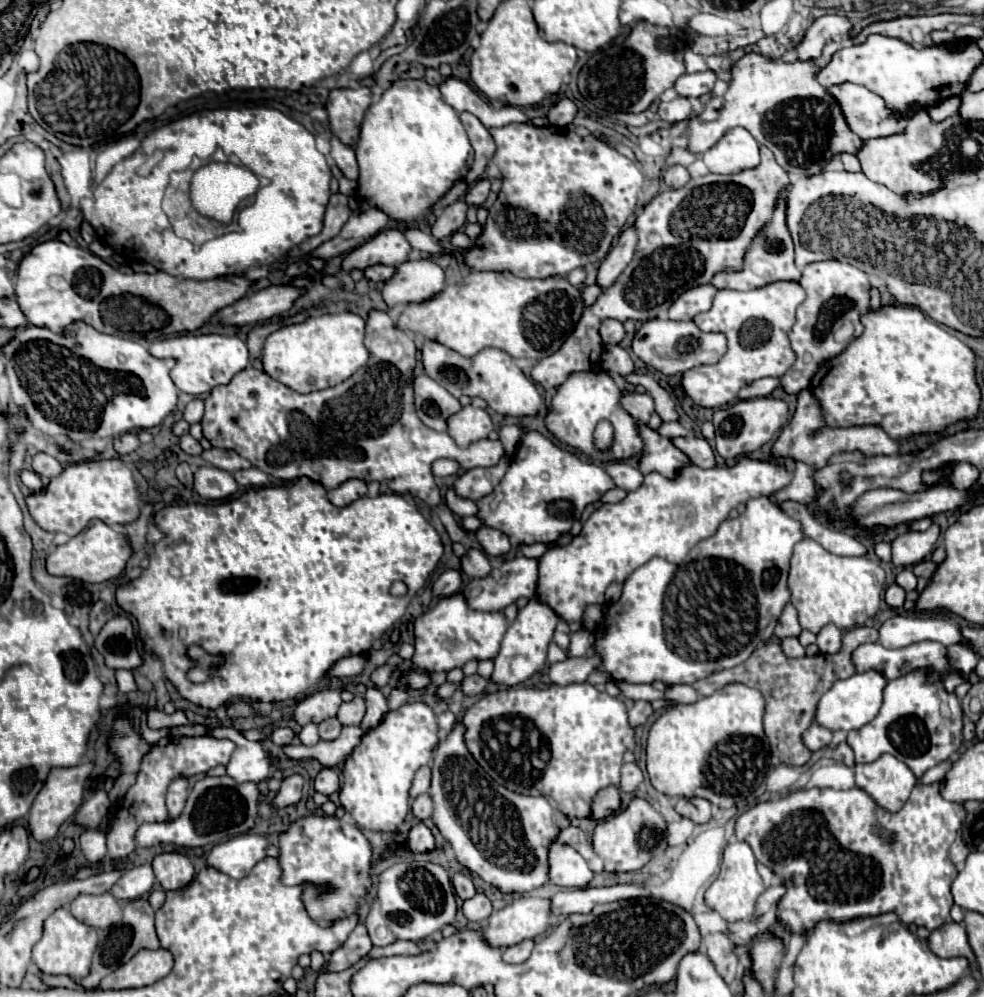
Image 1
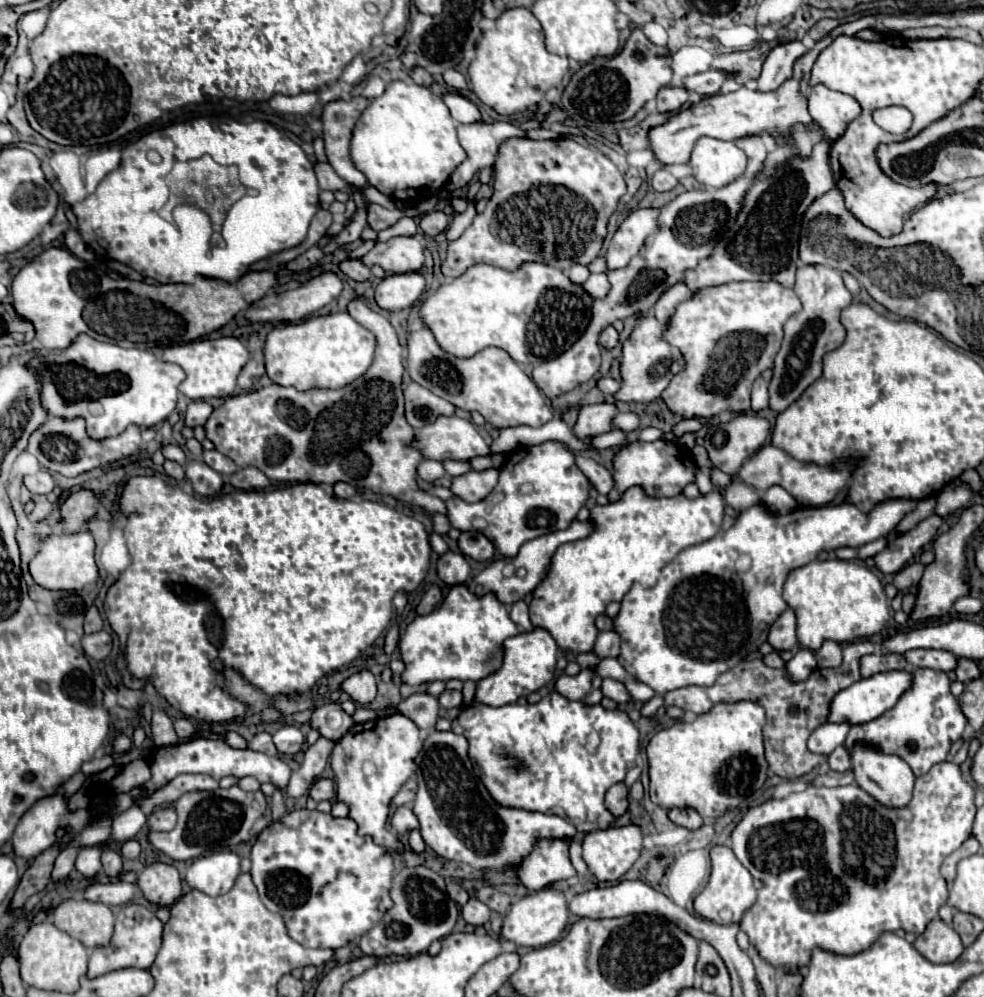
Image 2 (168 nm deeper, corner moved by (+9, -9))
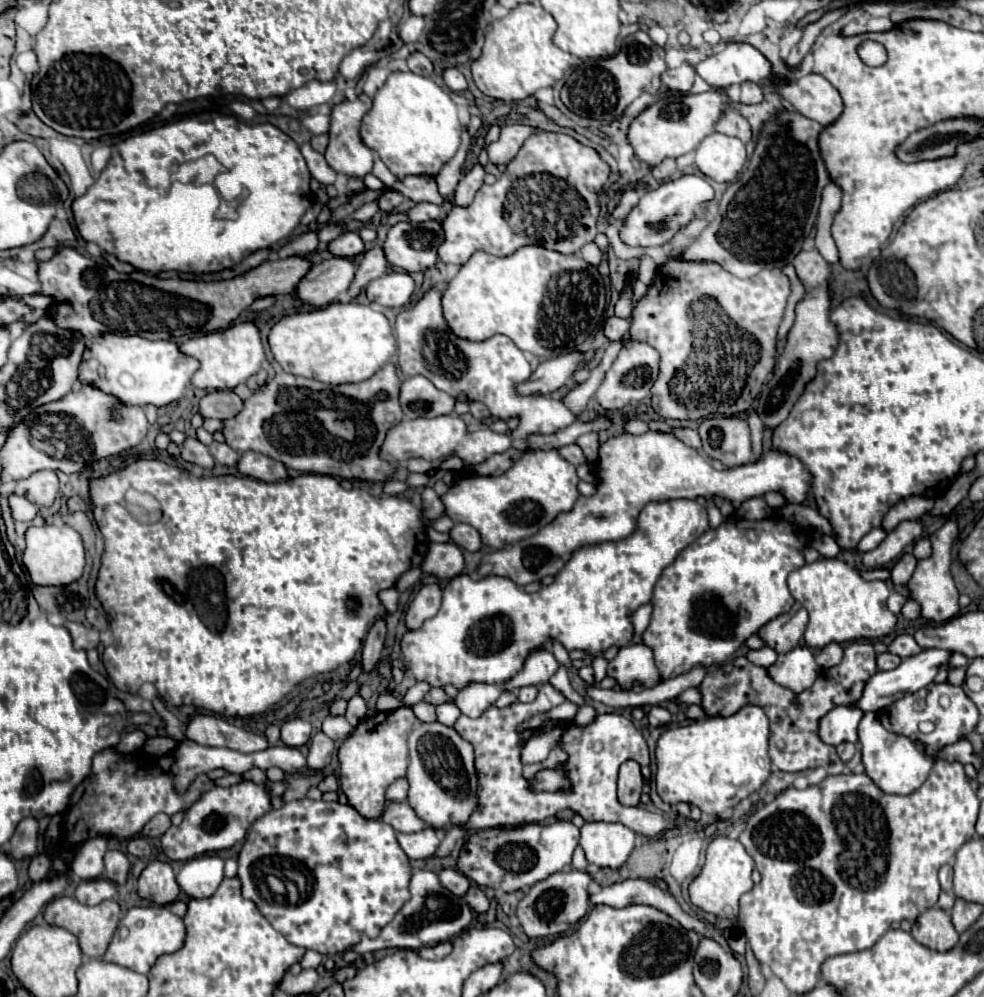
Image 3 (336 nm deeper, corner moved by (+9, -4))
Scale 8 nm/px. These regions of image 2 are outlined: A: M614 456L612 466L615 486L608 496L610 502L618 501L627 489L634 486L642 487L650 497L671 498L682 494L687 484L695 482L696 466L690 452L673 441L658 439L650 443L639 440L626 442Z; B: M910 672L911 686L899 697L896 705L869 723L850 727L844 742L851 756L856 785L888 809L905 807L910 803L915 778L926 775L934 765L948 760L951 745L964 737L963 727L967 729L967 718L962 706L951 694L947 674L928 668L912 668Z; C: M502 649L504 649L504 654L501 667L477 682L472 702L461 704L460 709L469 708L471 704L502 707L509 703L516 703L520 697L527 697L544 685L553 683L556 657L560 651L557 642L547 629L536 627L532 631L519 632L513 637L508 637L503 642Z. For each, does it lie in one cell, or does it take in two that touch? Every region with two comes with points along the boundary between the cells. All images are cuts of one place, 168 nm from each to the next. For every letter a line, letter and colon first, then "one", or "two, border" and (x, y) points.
A: one
B: two, border (851, 754), (856, 744), (874, 746), (881, 752), (898, 756), (911, 769), (915, 777)
C: one

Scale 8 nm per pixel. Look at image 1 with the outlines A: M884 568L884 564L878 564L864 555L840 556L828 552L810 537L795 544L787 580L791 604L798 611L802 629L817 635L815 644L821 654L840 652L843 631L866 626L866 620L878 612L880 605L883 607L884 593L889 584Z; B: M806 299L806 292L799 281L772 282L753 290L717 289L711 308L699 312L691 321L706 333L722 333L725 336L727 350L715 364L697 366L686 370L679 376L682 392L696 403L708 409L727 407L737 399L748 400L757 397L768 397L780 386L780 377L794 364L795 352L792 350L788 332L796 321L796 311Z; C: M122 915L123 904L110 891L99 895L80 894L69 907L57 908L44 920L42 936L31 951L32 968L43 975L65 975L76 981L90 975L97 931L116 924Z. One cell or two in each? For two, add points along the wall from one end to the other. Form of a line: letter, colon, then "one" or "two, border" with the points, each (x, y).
A: two, border (843, 630), (833, 623), (828, 623), (816, 634)
B: two, border (779, 378), (766, 376), (751, 381), (737, 392), (737, 398)
C: two, border (69, 907), (69, 911), (79, 921), (97, 930)

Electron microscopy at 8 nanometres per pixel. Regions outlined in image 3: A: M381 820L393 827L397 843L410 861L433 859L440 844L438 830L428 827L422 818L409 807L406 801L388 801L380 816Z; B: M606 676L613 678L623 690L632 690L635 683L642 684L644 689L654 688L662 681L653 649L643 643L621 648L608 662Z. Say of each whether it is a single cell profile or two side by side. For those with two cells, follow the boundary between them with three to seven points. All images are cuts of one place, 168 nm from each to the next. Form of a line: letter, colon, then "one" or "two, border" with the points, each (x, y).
A: two, border (427, 827), (425, 826), (418, 831), (397, 832)
B: one

